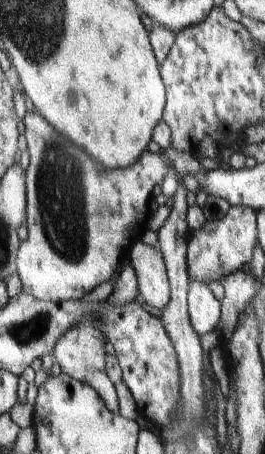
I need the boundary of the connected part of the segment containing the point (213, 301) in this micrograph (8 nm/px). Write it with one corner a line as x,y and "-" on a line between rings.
192,280
189,284
188,314
194,332
202,335
215,330
221,318
221,301
204,282

